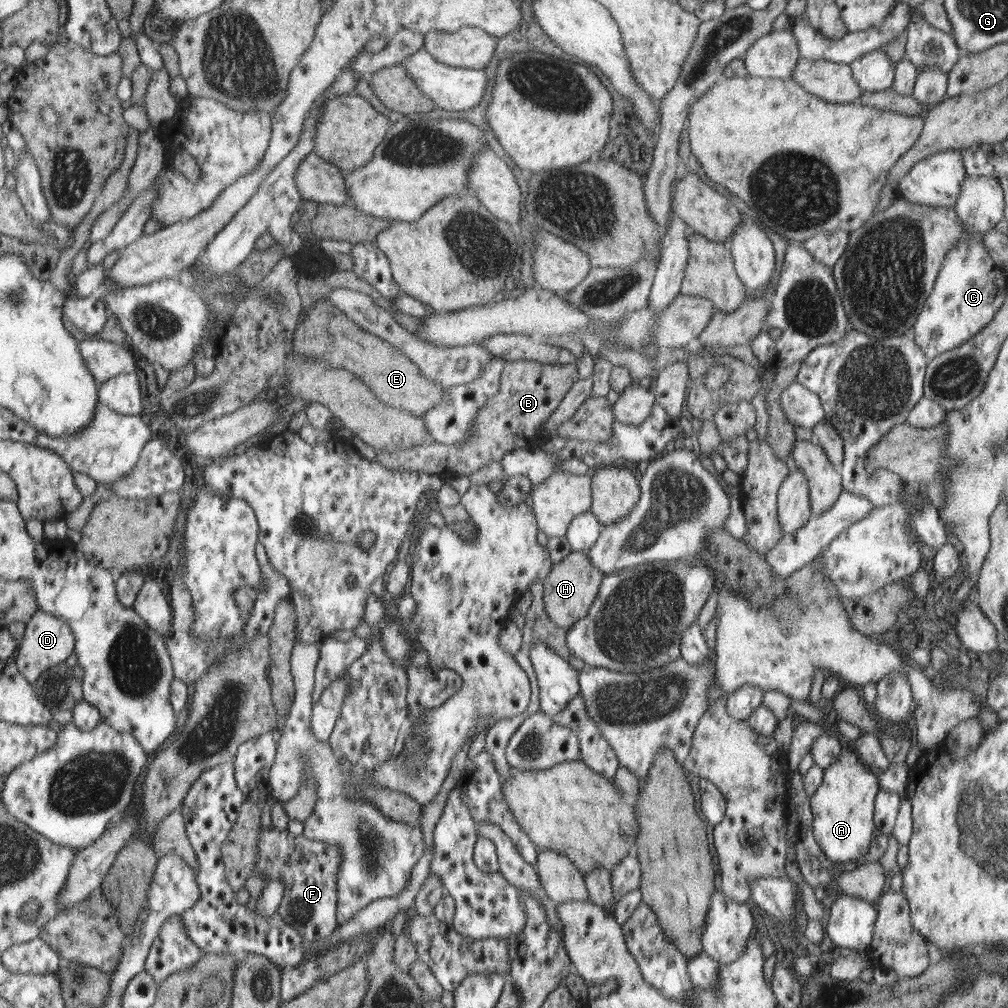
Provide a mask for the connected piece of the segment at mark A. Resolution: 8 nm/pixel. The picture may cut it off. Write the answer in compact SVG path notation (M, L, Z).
M843 741L844 750L836 764L824 769L823 782L810 798L813 833L820 850L833 863L844 864L862 858L877 835L873 814L878 793L878 777L861 761L851 744Z

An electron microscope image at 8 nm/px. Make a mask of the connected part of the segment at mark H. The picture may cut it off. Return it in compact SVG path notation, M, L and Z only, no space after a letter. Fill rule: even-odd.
M570 552L560 562L553 563L549 576L543 580L546 611L550 619L565 629L570 628L577 620L582 620L599 594L599 586L604 578L606 576L591 563L586 552Z

